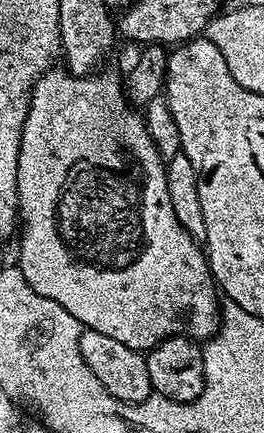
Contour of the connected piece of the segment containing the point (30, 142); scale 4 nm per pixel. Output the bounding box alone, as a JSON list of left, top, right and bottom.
[18,70,222,353]

